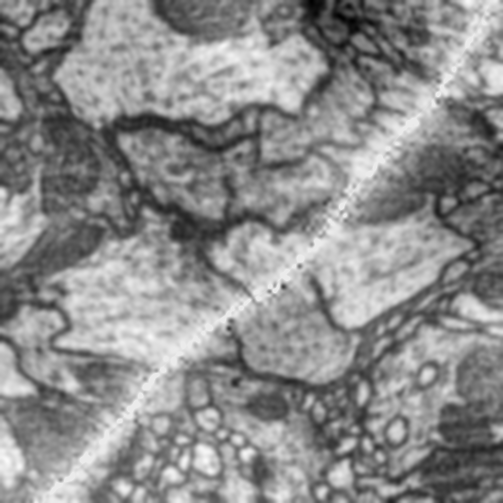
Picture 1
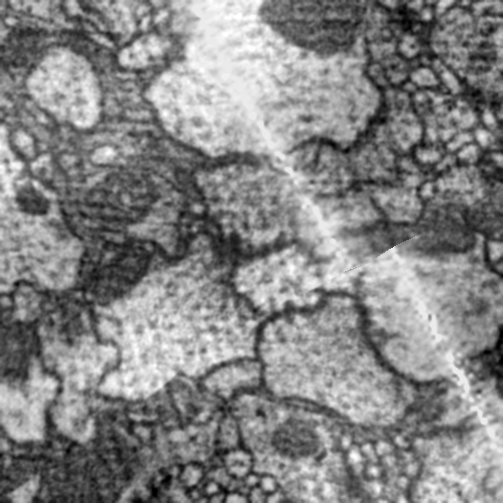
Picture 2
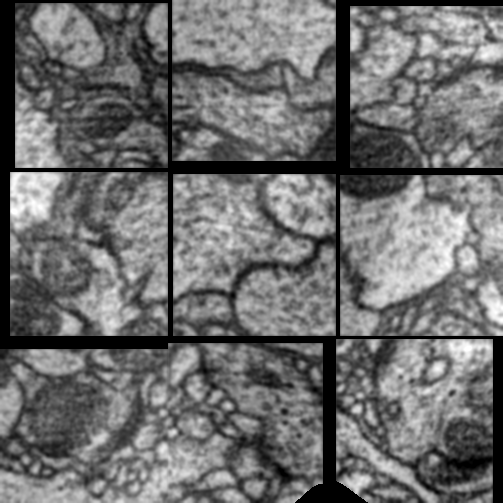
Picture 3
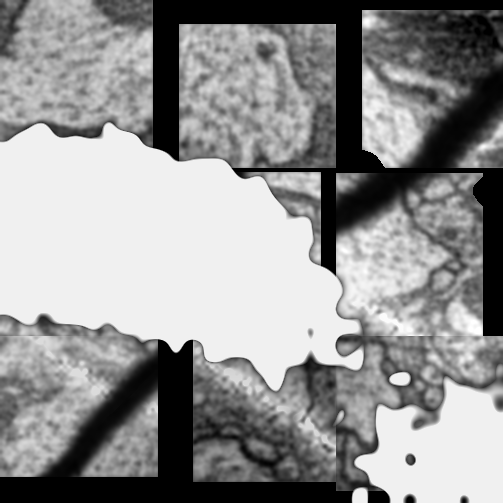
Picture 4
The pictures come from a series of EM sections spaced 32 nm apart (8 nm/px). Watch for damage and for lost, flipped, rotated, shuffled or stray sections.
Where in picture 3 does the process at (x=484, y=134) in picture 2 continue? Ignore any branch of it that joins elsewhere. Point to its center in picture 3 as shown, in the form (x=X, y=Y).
(x=493, y=55)

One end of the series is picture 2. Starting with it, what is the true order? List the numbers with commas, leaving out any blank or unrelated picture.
2, 1, 4, 3

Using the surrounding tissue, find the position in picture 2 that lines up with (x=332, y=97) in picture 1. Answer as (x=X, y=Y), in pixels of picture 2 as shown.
(x=384, y=136)

